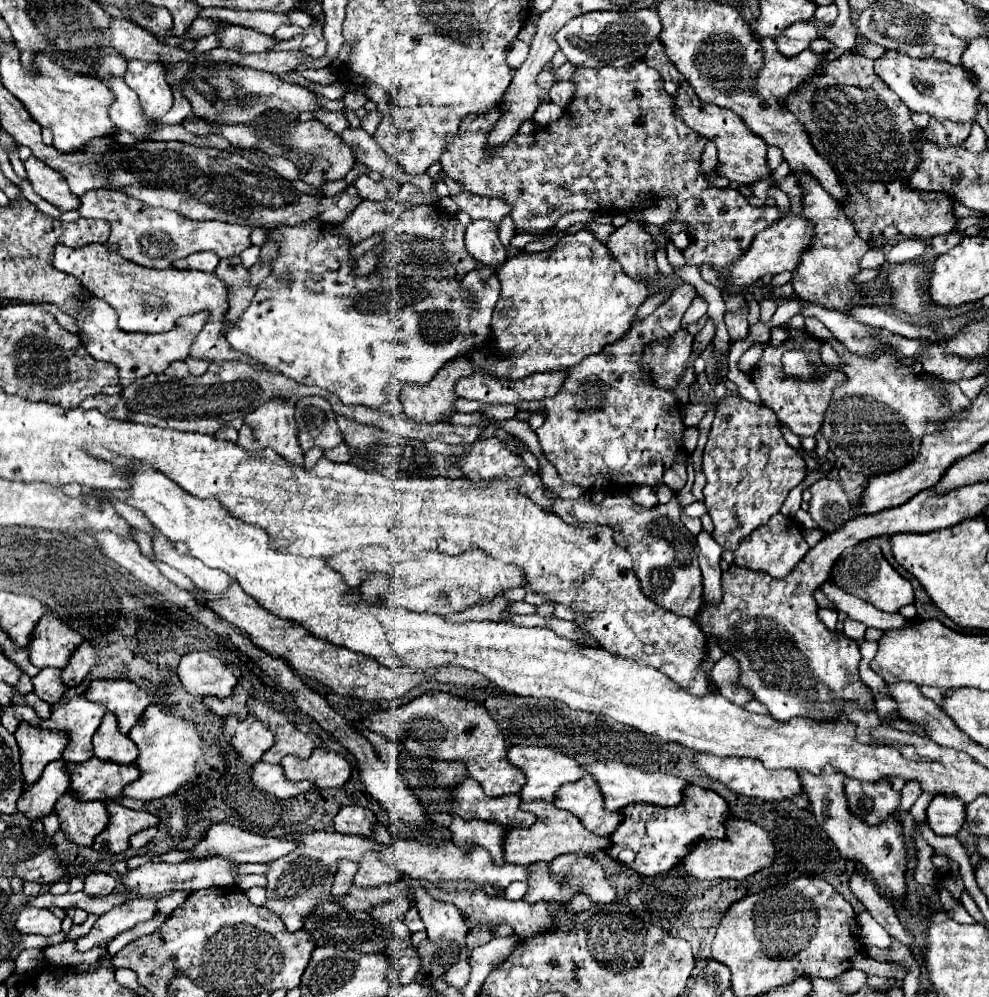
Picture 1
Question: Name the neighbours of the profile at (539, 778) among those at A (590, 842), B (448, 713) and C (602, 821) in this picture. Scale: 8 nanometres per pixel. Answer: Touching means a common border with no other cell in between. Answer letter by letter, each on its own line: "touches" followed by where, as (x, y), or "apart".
A: touches (538, 799)
B: touches (517, 767)
C: touches (567, 783)

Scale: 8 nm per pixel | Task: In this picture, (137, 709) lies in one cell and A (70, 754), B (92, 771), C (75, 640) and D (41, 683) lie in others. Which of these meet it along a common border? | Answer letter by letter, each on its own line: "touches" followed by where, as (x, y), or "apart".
A: touches (96, 700)
B: apart
C: apart
D: apart

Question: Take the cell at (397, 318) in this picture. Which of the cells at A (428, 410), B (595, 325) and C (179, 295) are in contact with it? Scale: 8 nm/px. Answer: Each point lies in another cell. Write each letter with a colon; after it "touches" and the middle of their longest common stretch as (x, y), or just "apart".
A: touches (433, 376)
B: touches (491, 314)
C: touches (244, 353)

